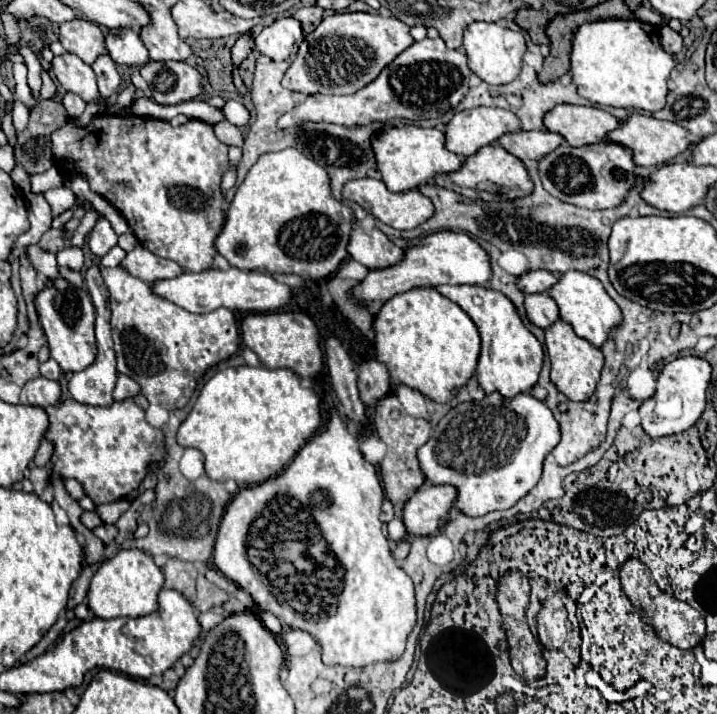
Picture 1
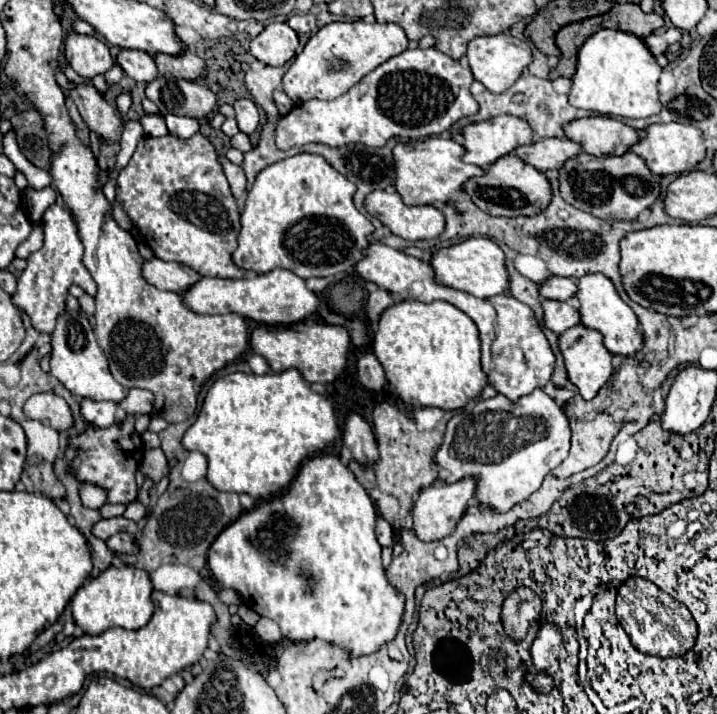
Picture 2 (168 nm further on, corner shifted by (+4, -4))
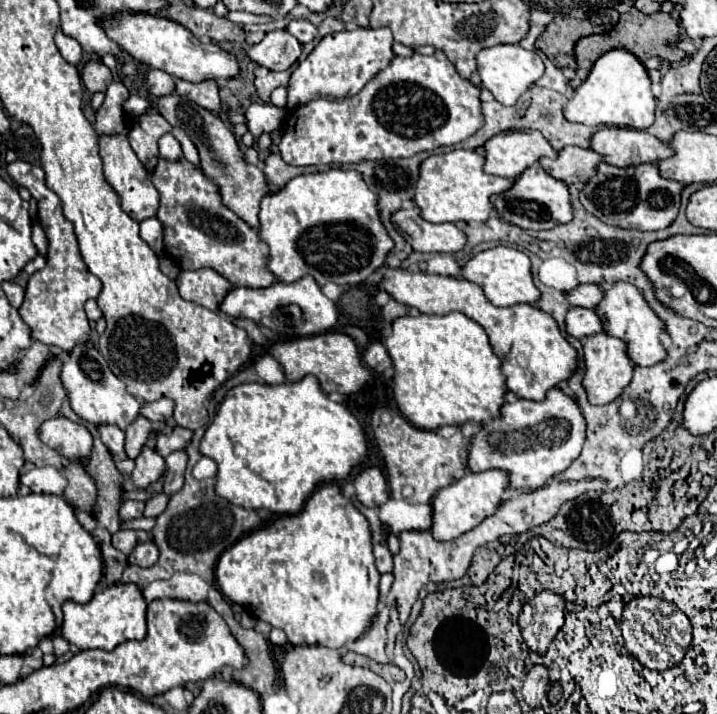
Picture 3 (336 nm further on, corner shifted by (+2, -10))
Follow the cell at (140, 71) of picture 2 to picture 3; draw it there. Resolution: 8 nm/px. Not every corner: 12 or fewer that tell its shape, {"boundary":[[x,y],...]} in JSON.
{"boundary":[[149,70],[145,88],[153,96],[175,92],[175,78],[163,70]]}

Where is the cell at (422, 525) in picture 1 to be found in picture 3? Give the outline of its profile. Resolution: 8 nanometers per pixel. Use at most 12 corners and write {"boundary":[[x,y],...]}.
{"boundary":[[505,470],[463,476],[433,498],[433,536],[453,540],[491,516]]}

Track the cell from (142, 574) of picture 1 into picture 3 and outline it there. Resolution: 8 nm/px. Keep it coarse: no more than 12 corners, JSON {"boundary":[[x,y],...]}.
{"boundary":[[133,584],[63,604],[61,636],[107,650],[147,634]]}

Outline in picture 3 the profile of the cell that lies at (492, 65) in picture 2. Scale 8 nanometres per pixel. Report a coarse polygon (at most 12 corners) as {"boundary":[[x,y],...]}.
{"boundary":[[519,44],[477,54],[483,86],[503,106],[543,76],[537,52]]}

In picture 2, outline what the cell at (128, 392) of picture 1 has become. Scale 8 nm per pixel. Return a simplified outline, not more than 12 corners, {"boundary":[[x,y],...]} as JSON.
{"boundary":[[129,388],[119,408],[139,416],[151,414],[151,392]]}

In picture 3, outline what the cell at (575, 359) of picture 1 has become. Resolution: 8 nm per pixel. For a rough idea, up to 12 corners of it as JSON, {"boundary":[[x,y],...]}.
{"boundary":[[603,332],[585,338],[583,386],[609,404],[629,386],[627,342]]}

